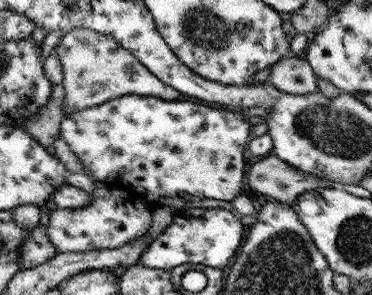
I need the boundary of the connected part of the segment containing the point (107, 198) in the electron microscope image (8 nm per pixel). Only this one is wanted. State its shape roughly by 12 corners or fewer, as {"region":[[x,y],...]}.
{"region":[[139,95],[63,117],[94,187],[57,253],[119,248],[160,198],[230,202],[236,109]]}

